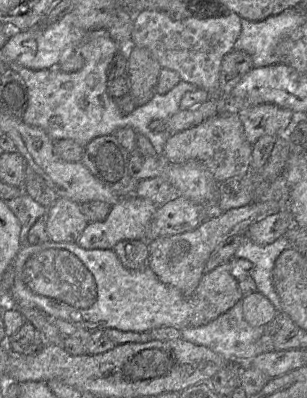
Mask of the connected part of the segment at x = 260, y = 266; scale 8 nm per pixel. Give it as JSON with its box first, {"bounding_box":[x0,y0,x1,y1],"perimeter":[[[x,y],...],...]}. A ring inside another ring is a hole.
{"bounding_box":[234,235,291,312],"perimeter":[[[243,235],[243,240],[234,253],[234,257],[244,258],[252,263],[251,276],[258,291],[270,300],[278,312],[282,311],[282,305],[274,288],[272,271],[281,252],[290,248],[291,244],[285,236],[279,237],[271,244],[258,245]]]}

